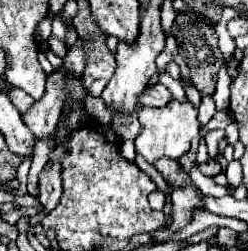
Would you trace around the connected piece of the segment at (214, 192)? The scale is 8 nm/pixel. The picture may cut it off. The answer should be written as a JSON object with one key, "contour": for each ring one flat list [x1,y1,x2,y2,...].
{"contour":[[194,163,191,168,190,177,192,182,195,183,195,185,197,185,200,191,205,195,219,198,228,194,228,190,225,186,217,185,212,178,201,174,199,169,197,169,196,163]]}

